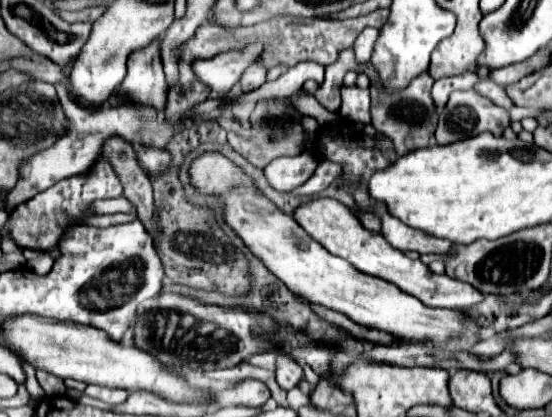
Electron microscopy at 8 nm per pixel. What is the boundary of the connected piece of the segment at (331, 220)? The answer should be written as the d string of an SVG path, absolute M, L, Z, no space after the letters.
M313 199L305 205L299 205L293 213L295 221L317 241L321 243L329 253L347 259L355 269L361 273L385 279L389 283L395 283L401 291L407 291L409 295L415 295L421 303L427 303L429 307L449 307L449 309L467 309L483 299L483 295L471 287L469 283L451 279L447 275L435 275L429 271L429 267L421 261L413 261L405 257L399 249L391 247L383 235L363 229L359 219L339 201L335 199Z

